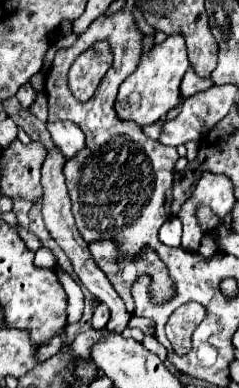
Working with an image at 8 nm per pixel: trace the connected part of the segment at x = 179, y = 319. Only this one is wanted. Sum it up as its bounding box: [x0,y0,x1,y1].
[165,303,207,355]

